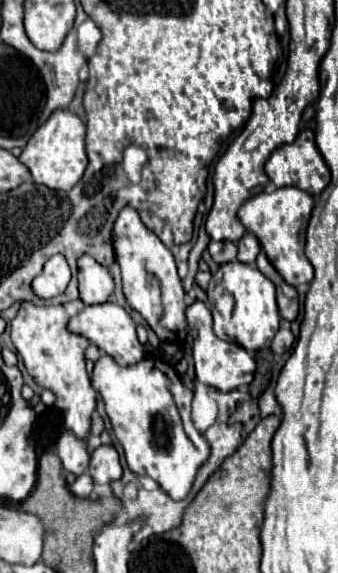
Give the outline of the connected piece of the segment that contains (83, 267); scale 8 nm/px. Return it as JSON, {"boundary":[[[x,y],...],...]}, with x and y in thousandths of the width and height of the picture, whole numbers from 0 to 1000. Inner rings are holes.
{"boundary":[[[257,445],[234,449],[228,466],[234,466],[234,476],[228,476],[234,522],[251,532],[311,529],[340,501],[322,473],[305,462],[293,462],[275,449],[257,449]]]}

